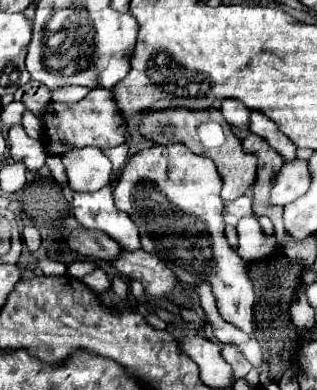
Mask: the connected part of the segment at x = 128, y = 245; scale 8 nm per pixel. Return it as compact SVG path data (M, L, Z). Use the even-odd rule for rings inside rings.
M104 187L94 193L76 193L72 207L74 217L82 227L110 235L128 251L140 249L138 227L134 225L134 221L128 219L124 211L118 211L114 207L110 187Z

